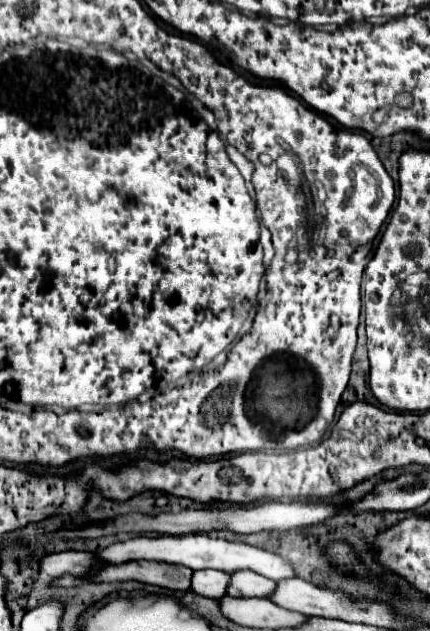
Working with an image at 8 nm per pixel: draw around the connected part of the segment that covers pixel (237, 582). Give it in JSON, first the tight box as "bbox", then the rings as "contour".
{"bbox":[227,569,275,597],"contour":[[[237,569],[229,573],[231,581],[227,587],[227,595],[231,597],[267,597],[273,593],[275,583],[255,571],[249,569]]]}

